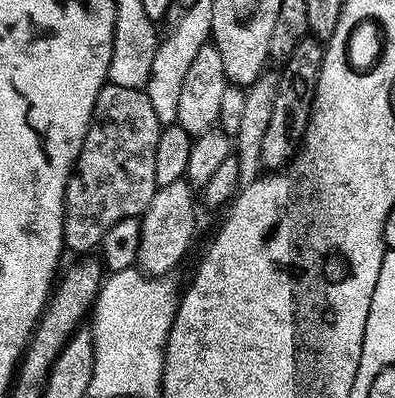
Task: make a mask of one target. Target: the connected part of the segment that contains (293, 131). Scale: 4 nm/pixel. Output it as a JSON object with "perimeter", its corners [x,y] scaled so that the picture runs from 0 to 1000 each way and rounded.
{"perimeter":[[[780,88],[722,146],[716,173],[704,183],[699,261],[689,266],[689,302],[678,307],[678,332],[658,367],[663,425],[714,430],[744,399],[765,362],[765,342],[785,317],[785,281],[795,266],[795,231],[805,216],[805,181],[815,166],[818,116],[792,90]]]}

